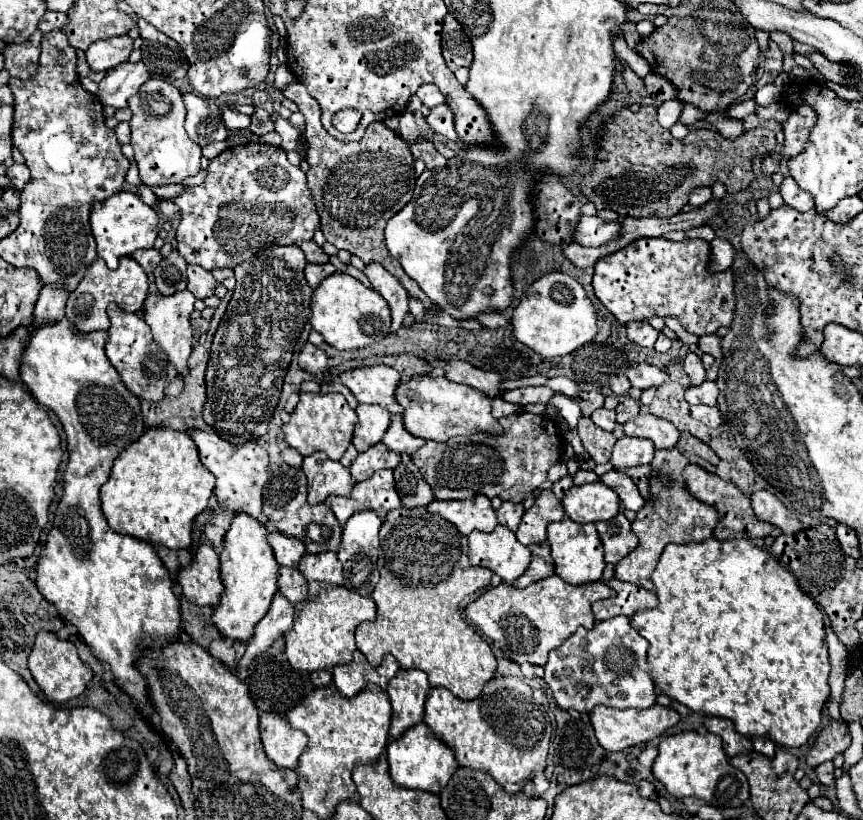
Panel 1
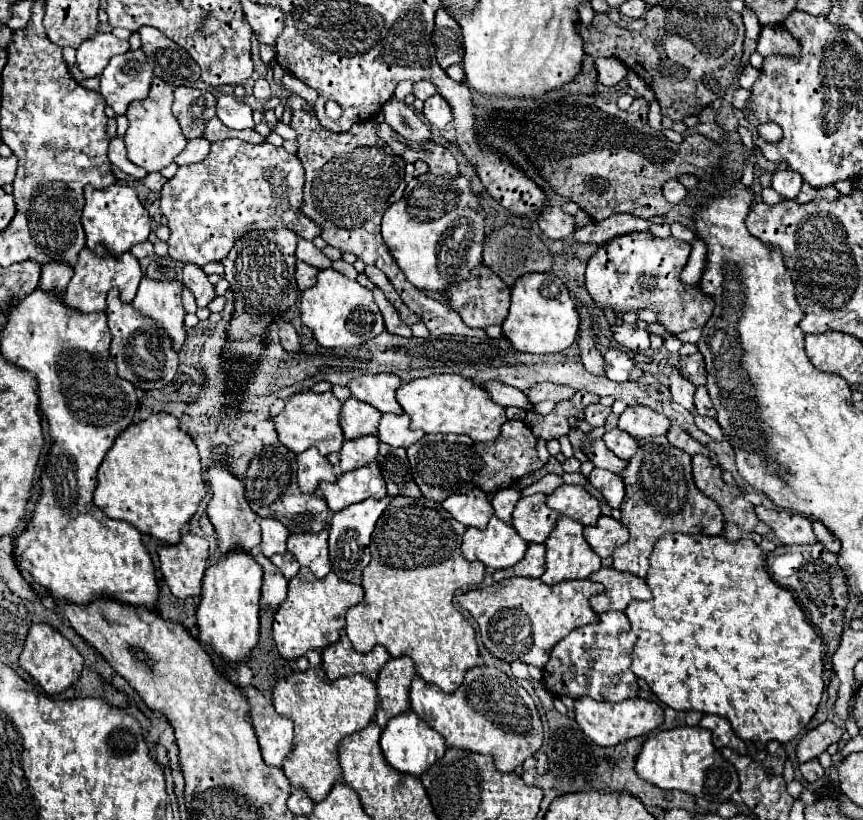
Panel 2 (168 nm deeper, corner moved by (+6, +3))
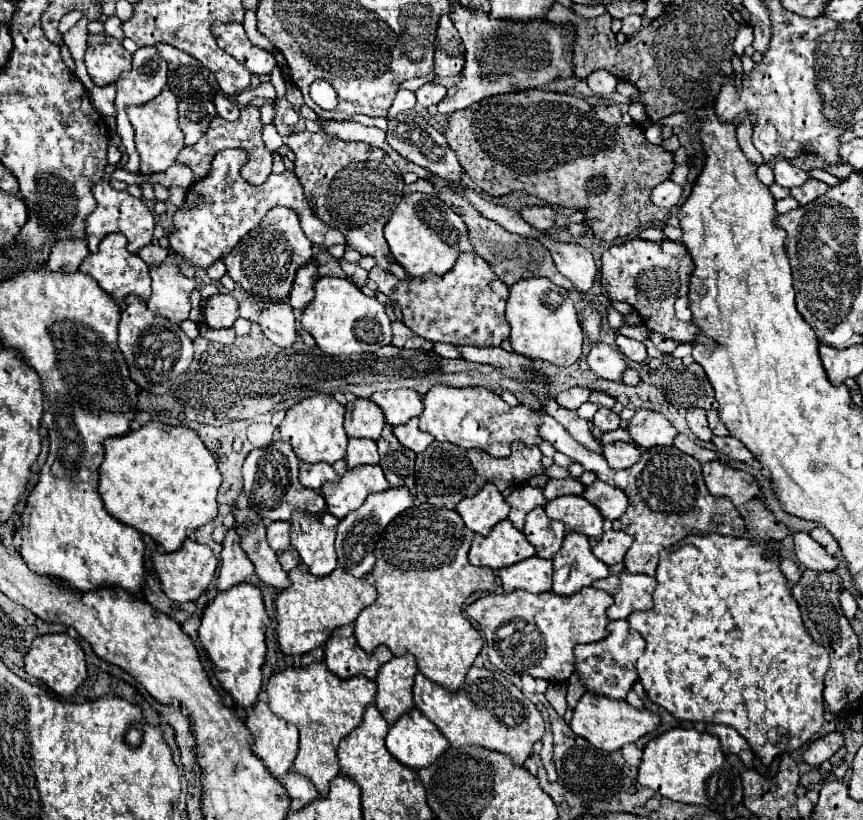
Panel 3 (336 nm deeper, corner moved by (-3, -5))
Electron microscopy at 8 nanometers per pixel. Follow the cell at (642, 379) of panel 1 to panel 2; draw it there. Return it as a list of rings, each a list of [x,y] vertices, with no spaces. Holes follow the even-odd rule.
[[[608,349],[604,353],[606,361],[606,377],[612,381],[628,381],[634,369],[634,361],[620,349]]]

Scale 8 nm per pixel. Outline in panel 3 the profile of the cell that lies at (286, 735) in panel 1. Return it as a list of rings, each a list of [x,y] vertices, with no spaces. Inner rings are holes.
[[[257,701],[245,719],[249,733],[253,735],[251,749],[269,767],[273,777],[283,777],[297,755],[299,731],[295,725],[279,719],[265,701]]]

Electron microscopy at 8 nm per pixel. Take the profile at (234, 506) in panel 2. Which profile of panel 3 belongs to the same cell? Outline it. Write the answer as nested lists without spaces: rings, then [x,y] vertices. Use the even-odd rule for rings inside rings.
[[[229,529],[221,551],[221,571],[219,571],[215,589],[225,591],[233,585],[239,585],[251,579],[253,579],[253,565],[249,563],[249,557],[239,545],[239,535],[233,529]]]

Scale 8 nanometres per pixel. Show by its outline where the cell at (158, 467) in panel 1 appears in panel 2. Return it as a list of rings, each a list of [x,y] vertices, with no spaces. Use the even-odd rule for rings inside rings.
[[[156,413],[118,435],[98,469],[94,505],[108,517],[130,523],[140,533],[176,545],[182,525],[196,513],[204,495],[206,481],[202,477],[198,447],[180,429],[174,415]]]

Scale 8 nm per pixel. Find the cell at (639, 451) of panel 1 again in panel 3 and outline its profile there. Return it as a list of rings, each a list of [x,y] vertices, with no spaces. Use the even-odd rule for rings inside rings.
[[[615,441],[603,447],[603,457],[607,459],[611,469],[627,469],[633,463],[637,463],[639,455],[641,455],[641,449],[635,447],[633,443]]]

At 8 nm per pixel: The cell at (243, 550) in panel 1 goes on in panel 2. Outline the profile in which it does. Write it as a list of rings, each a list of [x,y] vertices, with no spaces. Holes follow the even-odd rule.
[[[228,551],[222,559],[214,561],[202,579],[202,601],[196,611],[196,621],[200,629],[200,641],[212,645],[212,649],[226,661],[240,661],[250,655],[258,643],[258,611],[260,611],[260,589],[262,589],[262,567],[248,551]]]

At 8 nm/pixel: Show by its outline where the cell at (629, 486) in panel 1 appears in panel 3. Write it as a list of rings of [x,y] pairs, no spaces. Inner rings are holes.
[[[599,479],[593,481],[593,483],[585,489],[583,497],[585,497],[591,505],[595,505],[595,507],[599,509],[599,513],[601,513],[605,519],[609,519],[609,521],[619,519],[619,517],[625,513],[627,505],[629,505],[629,501],[627,501],[627,497],[625,497],[625,493],[623,493],[621,489],[611,487],[611,485],[607,485],[607,483],[599,481]]]

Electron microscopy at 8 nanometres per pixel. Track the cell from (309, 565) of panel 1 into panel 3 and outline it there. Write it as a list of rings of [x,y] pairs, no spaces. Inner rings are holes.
[[[303,509],[293,511],[291,547],[297,549],[301,561],[317,577],[325,577],[337,567],[337,555],[333,547],[337,523],[339,519],[327,511],[319,515],[311,515]]]

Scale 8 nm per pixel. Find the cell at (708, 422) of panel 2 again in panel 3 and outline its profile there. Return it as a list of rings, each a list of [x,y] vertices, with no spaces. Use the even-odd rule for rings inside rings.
[[[715,437],[713,445],[715,445],[717,451],[723,451],[729,459],[735,459],[735,461],[741,461],[741,463],[755,459],[755,455],[735,437]]]

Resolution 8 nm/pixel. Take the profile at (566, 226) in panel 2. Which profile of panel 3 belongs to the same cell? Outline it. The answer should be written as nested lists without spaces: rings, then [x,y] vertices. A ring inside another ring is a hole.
[[[543,205],[543,207],[523,207],[521,209],[521,217],[531,227],[535,227],[539,231],[549,231],[551,227],[555,227],[555,223],[553,223],[555,211],[549,205]]]

